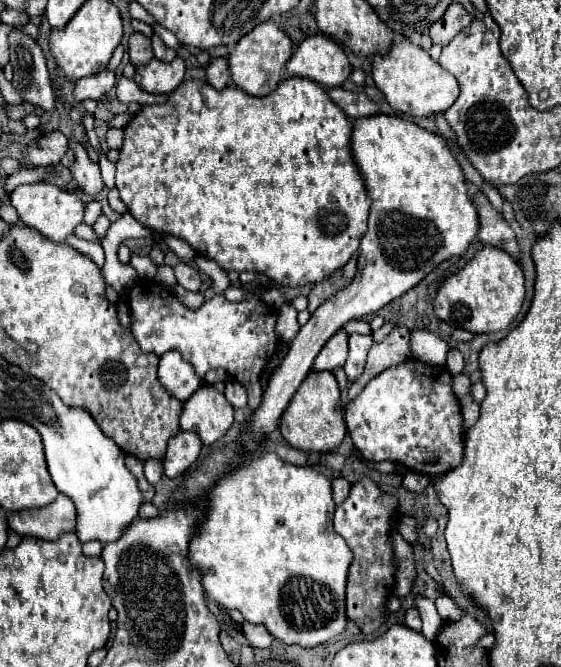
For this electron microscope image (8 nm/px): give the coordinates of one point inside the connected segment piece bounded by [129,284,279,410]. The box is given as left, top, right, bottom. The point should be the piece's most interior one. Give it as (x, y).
(231, 335)

